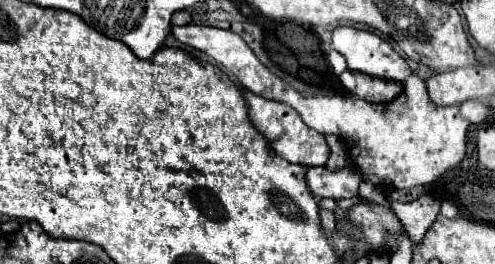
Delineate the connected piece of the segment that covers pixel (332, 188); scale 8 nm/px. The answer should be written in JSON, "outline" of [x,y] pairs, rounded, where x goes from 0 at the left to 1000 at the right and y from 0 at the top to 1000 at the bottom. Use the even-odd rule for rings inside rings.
{"outline":[[[699,621],[687,644],[663,644],[659,629],[638,629],[622,636],[618,682],[634,735],[651,750],[687,758],[723,742],[723,697],[731,689],[731,659],[715,621]]]}

